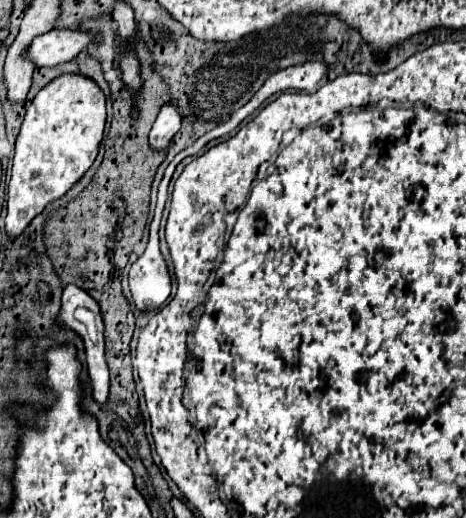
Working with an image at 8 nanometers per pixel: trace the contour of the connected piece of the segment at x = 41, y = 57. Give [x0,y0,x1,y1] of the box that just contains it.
[24,29,100,67]

